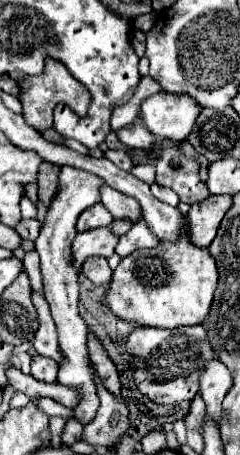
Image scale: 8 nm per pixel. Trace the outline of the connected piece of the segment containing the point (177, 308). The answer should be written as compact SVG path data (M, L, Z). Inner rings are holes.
M182 218L182 232L178 240L160 242L152 250L132 252L120 262L108 288L108 306L116 316L138 322L140 326L178 328L202 324L208 318L216 284L216 260L208 248L192 244L188 220Z

